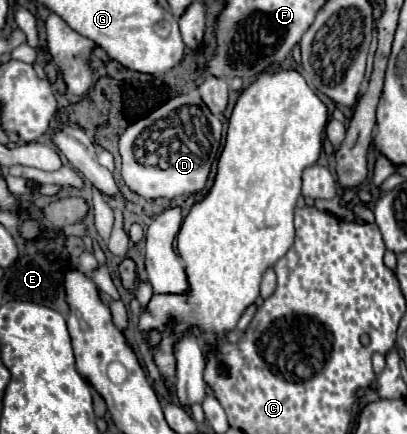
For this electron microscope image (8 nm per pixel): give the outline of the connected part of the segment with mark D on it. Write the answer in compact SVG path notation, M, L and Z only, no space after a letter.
M198 92L176 96L164 106L134 122L120 136L122 178L130 190L144 198L176 198L206 188L212 162L220 150L222 122L200 100Z

